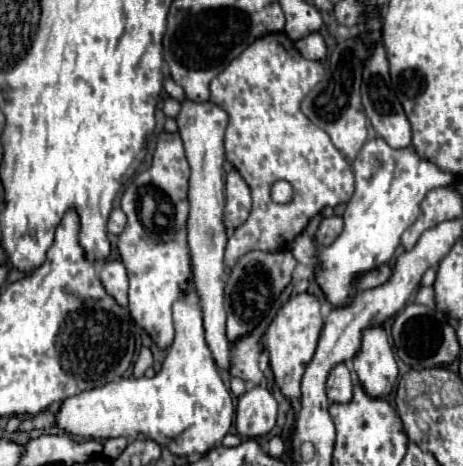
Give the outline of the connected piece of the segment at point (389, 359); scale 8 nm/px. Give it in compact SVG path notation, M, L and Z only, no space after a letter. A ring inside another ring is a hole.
M383 327L363 333L359 355L353 359L357 379L371 397L387 397L397 381L397 363Z

